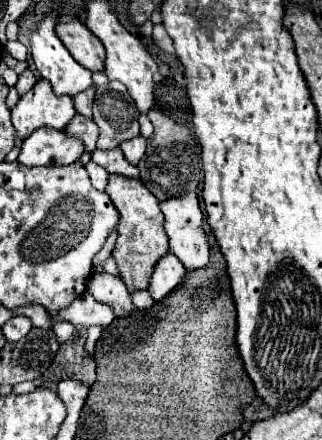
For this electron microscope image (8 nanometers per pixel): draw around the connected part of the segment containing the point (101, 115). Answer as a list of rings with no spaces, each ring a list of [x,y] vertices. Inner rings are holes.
[[[123,84],[111,90],[95,90],[93,122],[99,126],[97,148],[115,148],[123,140],[135,138],[139,134],[137,118],[139,110]]]

